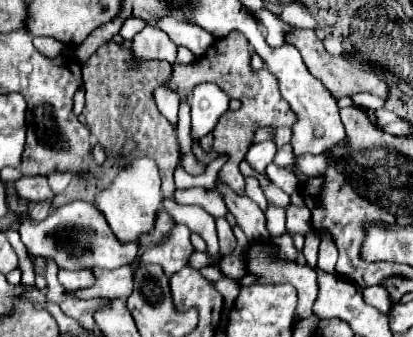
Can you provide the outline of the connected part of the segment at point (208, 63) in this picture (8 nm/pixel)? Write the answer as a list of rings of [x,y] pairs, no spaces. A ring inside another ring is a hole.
[[[232,31],[228,37],[224,39],[216,39],[214,45],[192,65],[174,65],[174,75],[168,83],[170,89],[174,89],[180,99],[186,99],[190,95],[190,89],[202,81],[212,81],[216,83],[228,97],[236,97],[242,101],[240,109],[228,110],[222,119],[218,121],[218,125],[214,127],[214,149],[216,151],[226,151],[228,153],[228,161],[226,165],[220,169],[220,179],[236,193],[236,195],[244,195],[244,175],[238,171],[240,161],[244,159],[248,147],[252,145],[254,133],[258,127],[288,127],[292,129],[294,123],[298,121],[296,113],[290,109],[290,105],[282,99],[280,95],[280,87],[278,81],[272,73],[268,73],[266,69],[254,71],[252,69],[252,49],[248,39],[238,33]]]

